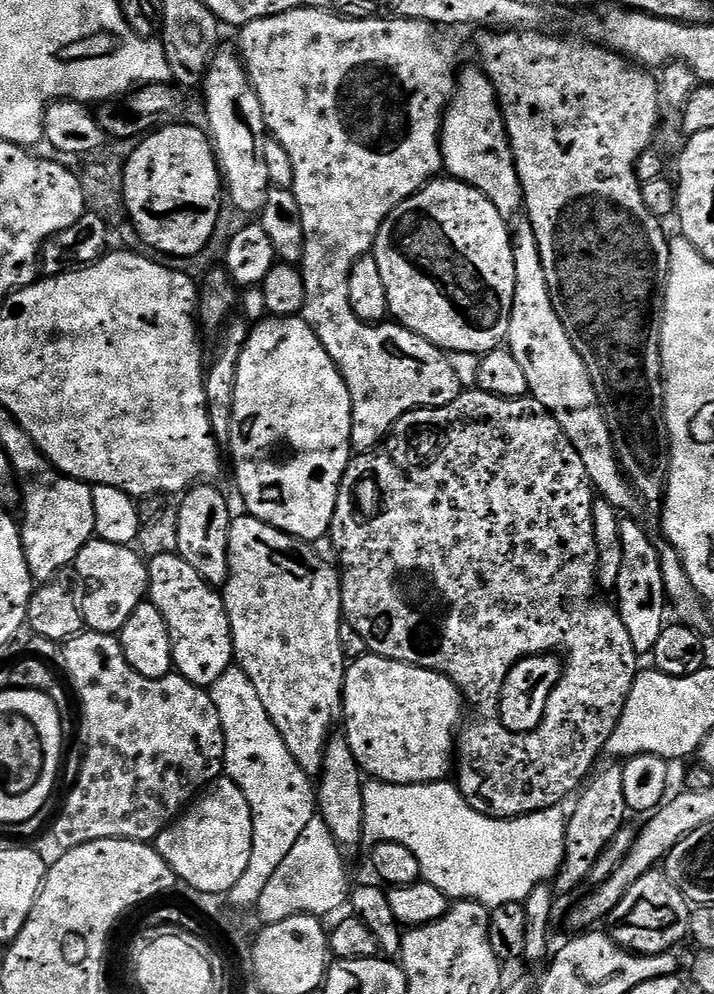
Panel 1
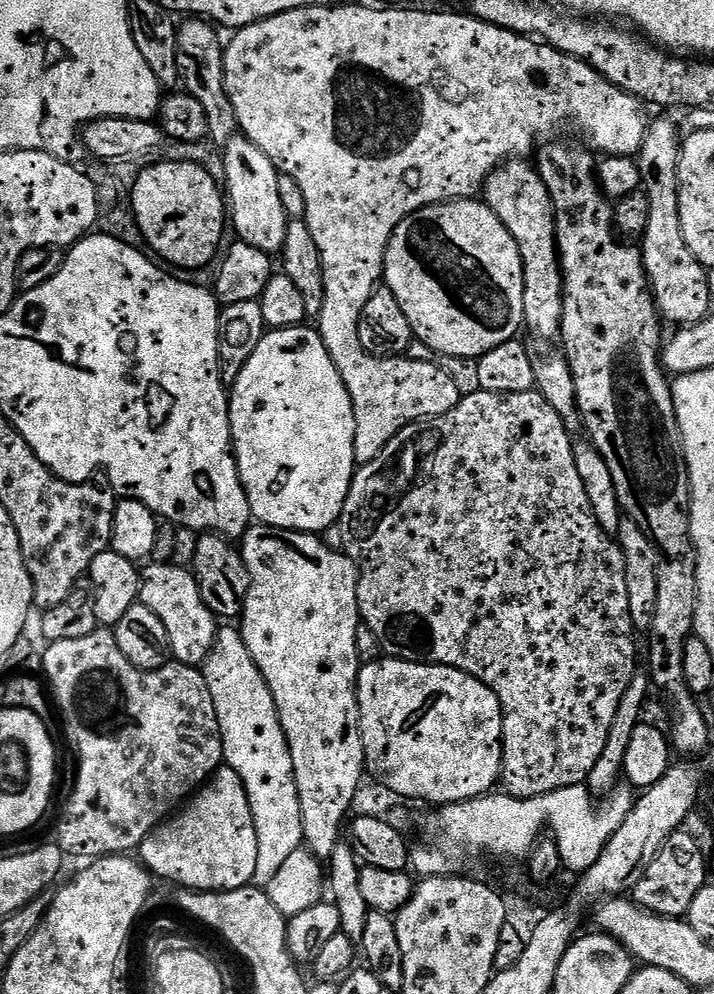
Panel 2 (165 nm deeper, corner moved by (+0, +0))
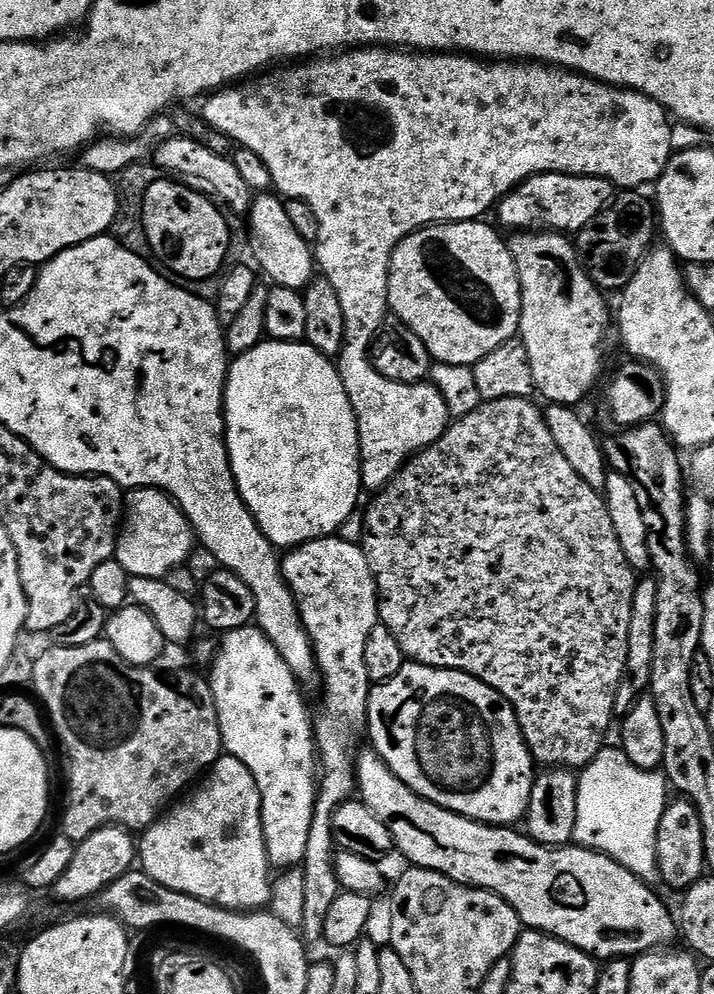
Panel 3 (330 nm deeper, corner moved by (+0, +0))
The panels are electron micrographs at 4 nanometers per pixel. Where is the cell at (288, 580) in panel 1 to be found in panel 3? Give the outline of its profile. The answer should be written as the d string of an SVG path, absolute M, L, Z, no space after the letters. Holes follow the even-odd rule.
M339 534L335 536L323 536L321 540L307 540L304 544L299 545L291 550L283 553L280 561L280 568L284 571L286 582L290 586L293 596L296 598L296 605L300 607L300 617L304 623L304 629L308 632L308 637L312 639L312 649L316 655L316 667L318 669L319 679L324 680L324 716L316 716L314 720L314 731L316 733L316 755L318 757L318 787L316 789L316 804L313 806L313 816L310 822L309 838L306 841L305 856L302 863L304 870L303 877L303 909L302 922L299 926L299 931L302 933L303 939L309 945L321 943L324 935L323 926L326 924L326 916L330 910L330 906L334 900L340 896L342 889L338 882L336 874L336 853L338 851L336 843L334 842L334 834L332 833L332 822L334 820L334 810L338 810L338 806L342 806L347 800L353 799L354 793L357 791L356 787L356 731L363 729L368 723L368 689L370 681L366 674L366 658L364 651L366 650L366 638L370 638L370 630L379 623L380 606L376 599L376 575L372 573L372 567L368 561L368 555L364 553L363 547L359 543L351 544L344 541Z

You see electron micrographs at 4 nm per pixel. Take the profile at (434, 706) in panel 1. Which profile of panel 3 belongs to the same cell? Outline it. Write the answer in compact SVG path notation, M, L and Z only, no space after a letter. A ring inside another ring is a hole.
M405 662L402 670L398 670L398 674L394 674L394 678L381 680L369 687L367 732L369 738L372 739L371 751L376 752L382 758L382 762L386 762L386 766L390 766L392 773L402 782L406 782L406 786L410 786L410 790L414 790L422 798L426 798L454 814L477 820L483 824L516 826L523 821L530 802L530 790L534 779L534 771L532 772L534 761L526 746L526 738L522 734L520 723L510 706L510 702L506 702L506 698L502 698L502 694L498 694L498 690L486 686L478 678L453 668L431 668L425 664Z

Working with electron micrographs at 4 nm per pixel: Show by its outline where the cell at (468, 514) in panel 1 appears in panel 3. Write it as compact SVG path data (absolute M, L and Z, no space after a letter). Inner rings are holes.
M522 396L489 400L465 417L453 419L440 438L411 457L396 477L371 497L368 512L363 513L362 547L368 555L372 573L376 575L379 623L394 634L405 657L413 664L465 672L498 690L498 694L510 702L526 738L526 746L537 765L583 770L605 747L604 735L612 720L614 724L614 698L626 670L630 606L634 606L638 576L630 562L626 562L626 554L622 554L622 546L618 542L618 534L614 534L614 522L610 522L603 495L578 478L574 466L566 462L566 454L562 454L554 443L554 434L550 434L550 426L546 426L541 405L532 402Z

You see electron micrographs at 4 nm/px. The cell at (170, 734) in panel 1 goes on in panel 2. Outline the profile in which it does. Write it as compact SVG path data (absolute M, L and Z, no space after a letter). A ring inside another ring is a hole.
M104 626L97 627L94 634L86 634L86 638L49 644L42 661L62 724L64 720L64 732L80 759L76 785L56 828L55 843L69 857L99 858L135 853L140 843L224 764L218 714L203 671L191 664L175 662L153 672L142 670L122 654L115 631Z

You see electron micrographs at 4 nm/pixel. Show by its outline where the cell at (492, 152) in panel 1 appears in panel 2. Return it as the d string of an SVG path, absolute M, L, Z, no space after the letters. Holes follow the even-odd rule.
M523 159L509 160L494 169L482 189L483 203L510 230L518 242L524 271L524 323L540 340L556 340L560 334L564 305L564 273L560 270L560 255L556 249L556 211L542 182L540 173Z

